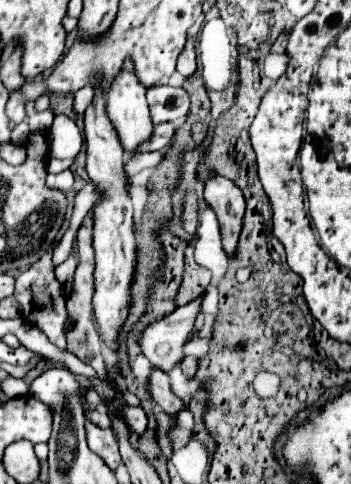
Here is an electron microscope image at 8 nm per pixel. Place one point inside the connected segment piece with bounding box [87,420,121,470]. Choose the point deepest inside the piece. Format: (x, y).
(102, 441)

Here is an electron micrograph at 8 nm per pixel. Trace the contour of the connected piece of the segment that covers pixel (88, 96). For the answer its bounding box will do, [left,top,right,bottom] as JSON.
[75,84,95,114]

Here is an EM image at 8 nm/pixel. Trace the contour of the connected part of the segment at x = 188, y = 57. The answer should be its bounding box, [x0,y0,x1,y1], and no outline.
[177,38,197,78]

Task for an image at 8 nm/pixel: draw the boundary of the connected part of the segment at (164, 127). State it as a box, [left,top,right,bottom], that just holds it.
[143,122,175,152]

